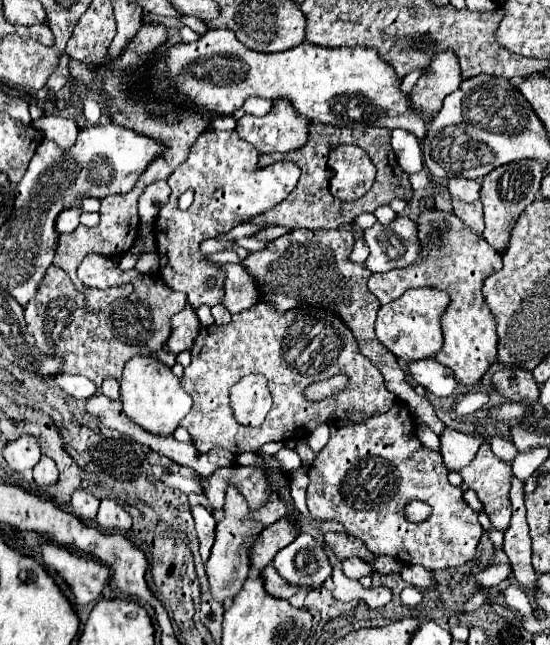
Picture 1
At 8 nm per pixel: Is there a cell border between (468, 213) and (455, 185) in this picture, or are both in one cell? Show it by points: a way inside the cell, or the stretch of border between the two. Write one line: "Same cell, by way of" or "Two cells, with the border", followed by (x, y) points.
Two cells, with the border (452, 199), (458, 199), (462, 202), (467, 203), (472, 203), (480, 199)

